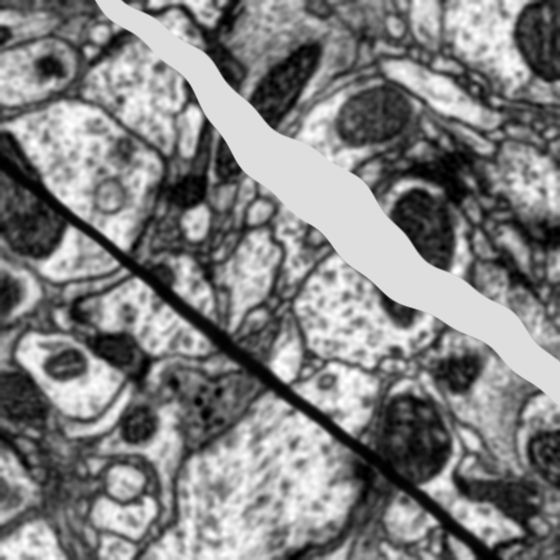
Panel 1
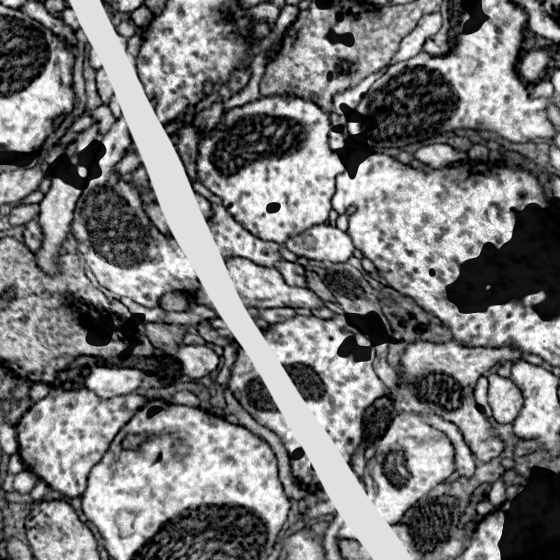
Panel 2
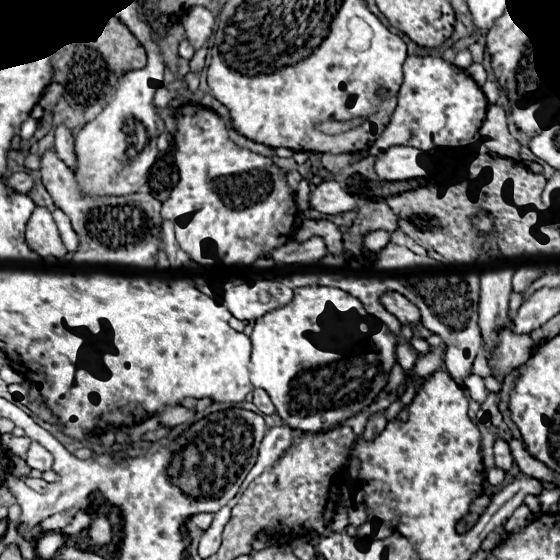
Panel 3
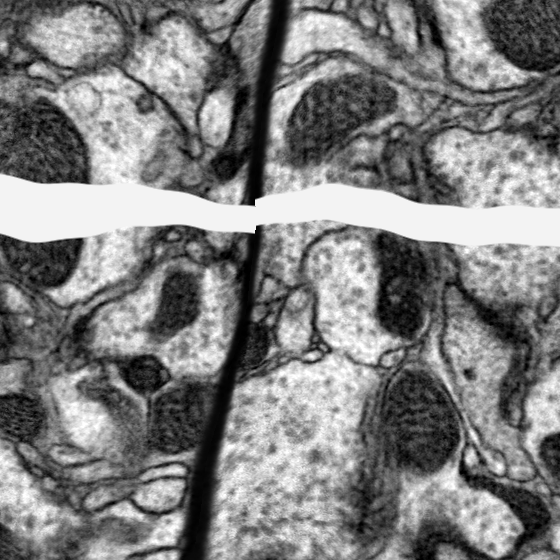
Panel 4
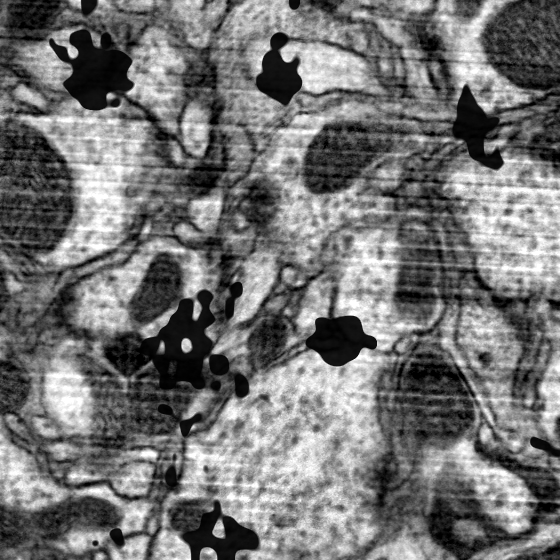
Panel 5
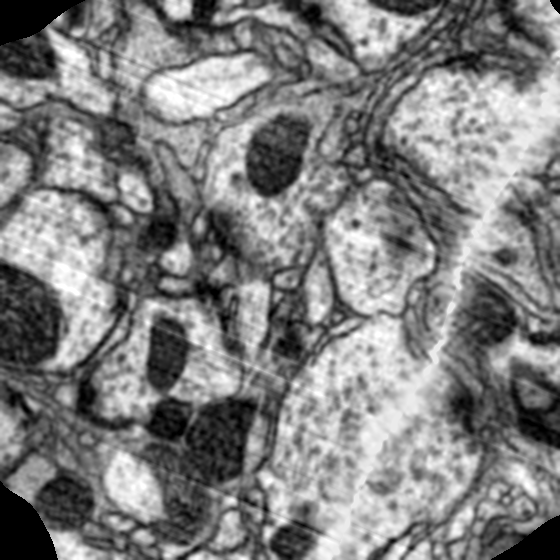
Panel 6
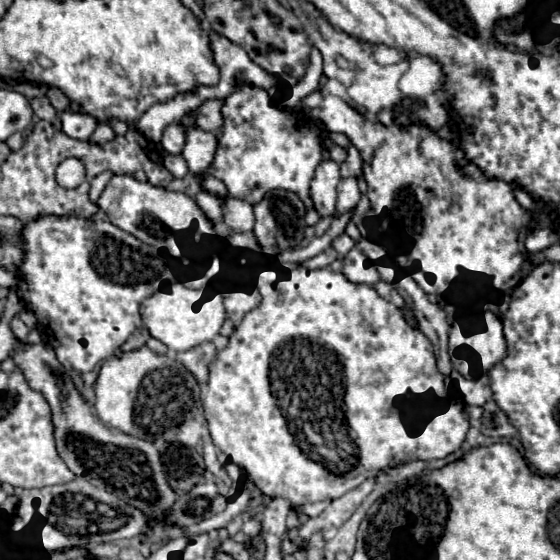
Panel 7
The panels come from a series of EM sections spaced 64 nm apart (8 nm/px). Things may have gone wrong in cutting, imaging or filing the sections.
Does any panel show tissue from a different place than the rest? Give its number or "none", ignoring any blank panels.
7

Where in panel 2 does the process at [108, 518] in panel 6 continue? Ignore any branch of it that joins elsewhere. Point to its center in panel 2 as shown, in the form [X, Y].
[465, 462]

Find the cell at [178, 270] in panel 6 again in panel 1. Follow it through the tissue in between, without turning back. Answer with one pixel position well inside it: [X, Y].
[194, 225]

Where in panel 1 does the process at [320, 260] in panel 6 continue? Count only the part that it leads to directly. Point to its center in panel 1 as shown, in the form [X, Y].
[287, 356]

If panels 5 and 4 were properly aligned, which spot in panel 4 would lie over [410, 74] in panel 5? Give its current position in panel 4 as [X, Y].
[397, 35]

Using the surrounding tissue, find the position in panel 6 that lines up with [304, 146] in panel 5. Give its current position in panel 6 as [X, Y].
[241, 157]

